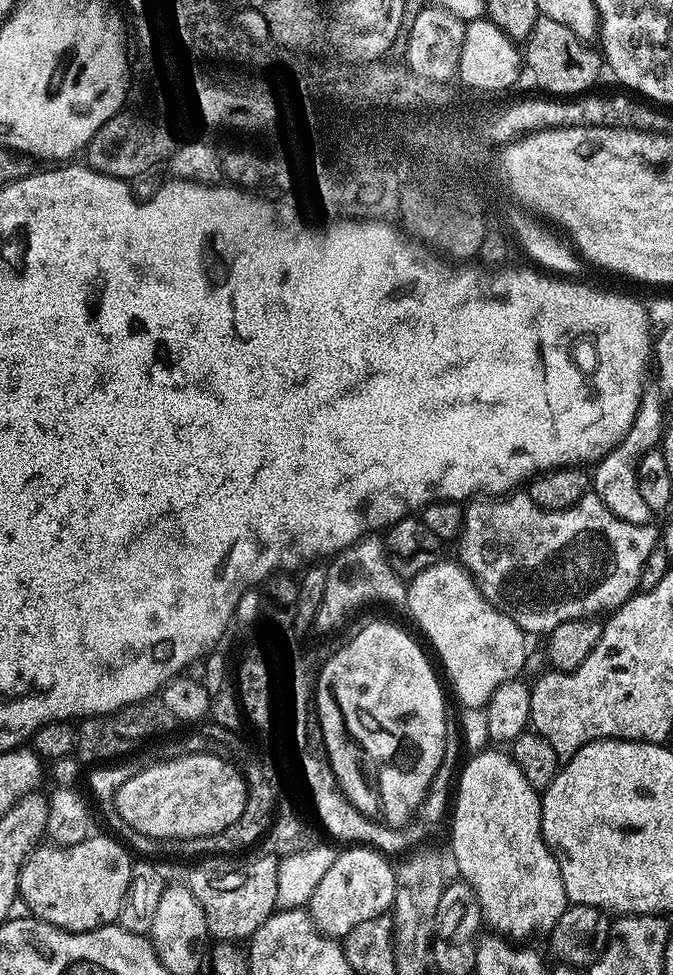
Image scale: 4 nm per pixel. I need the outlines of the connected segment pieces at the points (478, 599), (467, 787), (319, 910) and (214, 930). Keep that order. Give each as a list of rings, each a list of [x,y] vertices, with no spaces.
[[[441,562],[430,566],[426,570],[419,572],[416,576],[411,577],[411,579],[407,581],[407,585],[408,599],[406,601],[406,609],[408,608],[409,614],[412,615],[413,622],[424,631],[425,638],[432,643],[433,650],[440,655],[441,665],[439,664],[439,667],[442,669],[442,672],[442,667],[444,667],[445,673],[443,672],[443,675],[446,677],[446,680],[446,675],[448,675],[448,680],[452,683],[452,688],[456,691],[457,698],[468,708],[476,708],[476,710],[483,709],[484,705],[488,703],[490,694],[494,694],[494,690],[498,690],[498,686],[502,686],[502,682],[517,679],[517,677],[521,675],[520,671],[524,668],[524,640],[526,640],[526,633],[524,633],[505,612],[500,611],[498,608],[493,608],[489,600],[481,594],[480,587],[477,586],[476,581],[473,580],[472,576],[468,573],[467,568],[459,562],[453,562],[453,564]]]
[[[492,750],[496,752],[480,752],[468,765],[466,763],[458,772],[458,787],[455,789],[456,800],[454,796],[454,807],[450,812],[450,820],[452,816],[452,856],[456,859],[456,868],[460,871],[459,879],[463,883],[468,884],[478,898],[482,909],[482,920],[485,925],[488,924],[493,933],[498,936],[507,938],[512,942],[528,942],[531,936],[540,936],[551,933],[552,927],[562,918],[562,914],[570,903],[566,894],[566,886],[562,886],[562,874],[560,867],[556,861],[554,853],[548,849],[548,843],[544,841],[542,834],[542,806],[540,805],[542,796],[534,786],[526,780],[526,775],[522,774],[522,770],[516,765],[515,758],[504,750]]]
[[[348,846],[343,850],[306,905],[313,924],[333,938],[343,938],[361,922],[385,915],[395,902],[397,869],[388,865],[389,857],[367,846]]]
[[[256,854],[253,860],[244,860],[229,868],[204,864],[189,874],[186,887],[194,894],[198,906],[202,906],[209,937],[217,941],[244,942],[256,933],[262,922],[272,917],[277,911],[279,865],[277,857]]]

